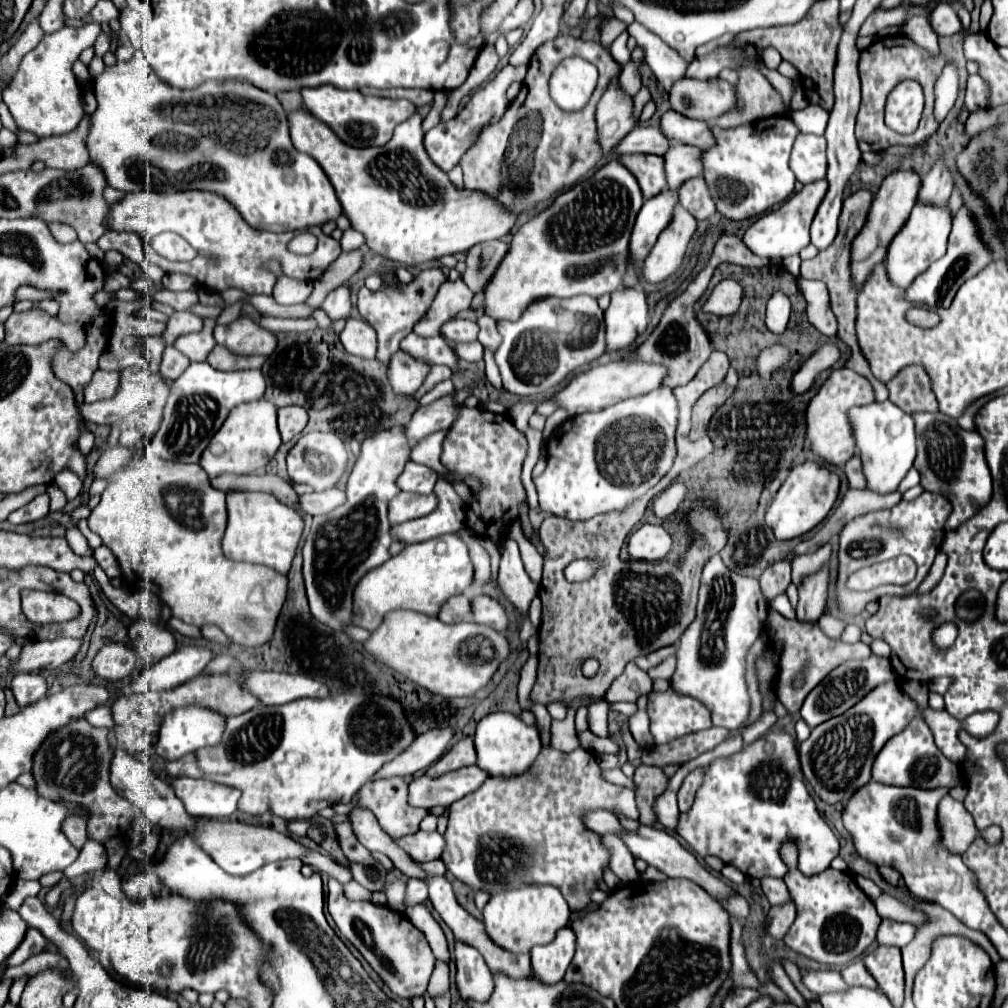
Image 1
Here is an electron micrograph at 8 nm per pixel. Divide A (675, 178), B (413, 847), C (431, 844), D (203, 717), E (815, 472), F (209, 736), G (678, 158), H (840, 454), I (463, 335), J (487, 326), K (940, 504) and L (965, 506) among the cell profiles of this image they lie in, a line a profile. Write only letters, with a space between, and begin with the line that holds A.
A G
B C
D F
E
H
I
J
K
L

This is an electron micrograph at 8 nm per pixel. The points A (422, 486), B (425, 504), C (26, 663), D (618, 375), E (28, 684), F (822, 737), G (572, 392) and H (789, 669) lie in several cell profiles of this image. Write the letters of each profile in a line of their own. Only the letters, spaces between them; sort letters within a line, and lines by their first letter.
A
B
C
D G
E
F
H

